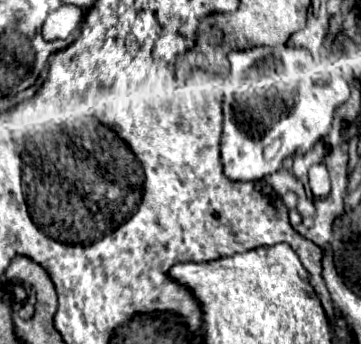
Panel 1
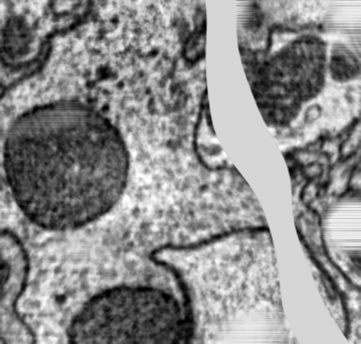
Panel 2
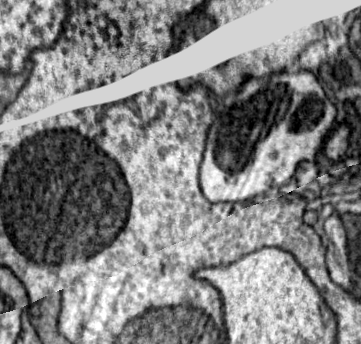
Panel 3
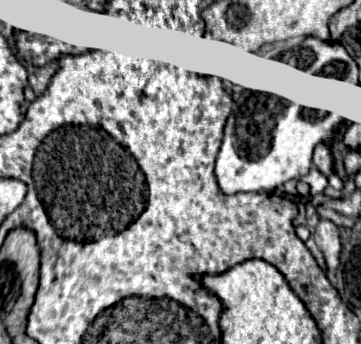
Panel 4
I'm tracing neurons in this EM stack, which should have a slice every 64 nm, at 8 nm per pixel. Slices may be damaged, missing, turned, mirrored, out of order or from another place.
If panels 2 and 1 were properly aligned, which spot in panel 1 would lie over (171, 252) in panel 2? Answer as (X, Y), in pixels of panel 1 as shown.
(195, 266)

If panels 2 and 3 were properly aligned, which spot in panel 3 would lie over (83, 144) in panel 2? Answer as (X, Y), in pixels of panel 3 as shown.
(83, 174)

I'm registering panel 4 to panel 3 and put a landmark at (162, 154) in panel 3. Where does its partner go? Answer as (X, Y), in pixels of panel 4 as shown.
(178, 145)

